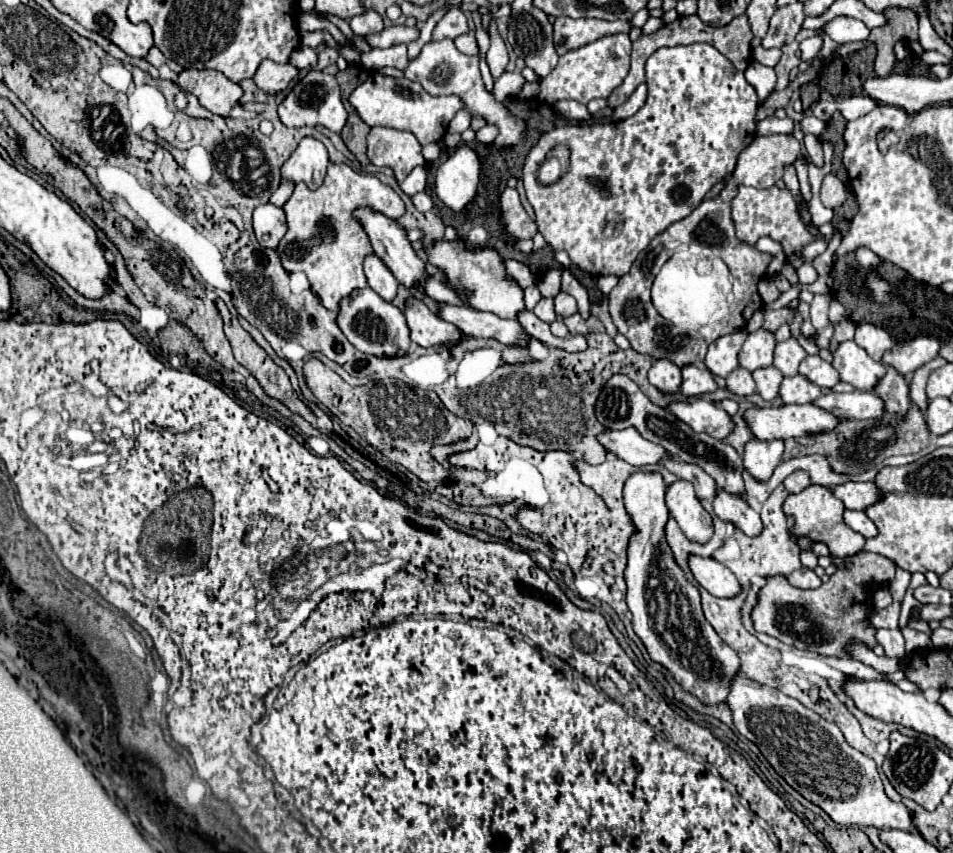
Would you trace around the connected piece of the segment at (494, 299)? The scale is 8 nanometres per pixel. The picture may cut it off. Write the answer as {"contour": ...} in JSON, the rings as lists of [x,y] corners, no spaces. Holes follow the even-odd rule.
{"contour":[[[456,239],[454,243],[440,241],[434,247],[426,247],[426,251],[428,251],[430,263],[448,275],[450,289],[458,291],[460,297],[470,301],[478,311],[490,311],[490,313],[496,313],[498,317],[516,319],[516,315],[524,309],[522,289],[504,275],[504,263],[498,257],[498,253],[494,253],[494,249],[486,247],[480,251],[468,251],[464,241]],[[462,289],[470,289],[474,295],[464,297]]]}

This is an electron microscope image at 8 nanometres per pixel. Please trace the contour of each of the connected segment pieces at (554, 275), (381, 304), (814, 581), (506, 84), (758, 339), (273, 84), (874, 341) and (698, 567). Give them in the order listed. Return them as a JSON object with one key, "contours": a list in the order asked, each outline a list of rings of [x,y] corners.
{"contours":[[[[552,269],[542,276],[538,287],[543,297],[554,298],[561,291],[561,275],[560,269]]],[[[370,287],[360,289],[358,293],[352,293],[346,301],[342,301],[342,309],[338,311],[338,327],[346,335],[346,339],[362,353],[374,355],[374,357],[398,357],[406,355],[410,349],[410,329],[406,325],[404,313],[392,305],[386,303],[374,293]]],[[[806,567],[796,569],[796,571],[790,573],[786,579],[788,579],[790,585],[794,585],[794,587],[798,587],[798,589],[816,589],[816,587],[822,585],[820,577],[818,577],[812,569],[806,569]]],[[[504,71],[498,79],[494,79],[494,95],[504,101],[506,97],[516,95],[520,89],[521,85],[524,85],[524,77],[518,73],[518,71]]],[[[758,329],[756,333],[750,333],[746,343],[742,345],[740,353],[738,353],[738,363],[740,367],[748,369],[750,373],[762,367],[770,367],[772,365],[772,353],[774,353],[776,341],[774,341],[774,333]]],[[[264,61],[258,69],[258,73],[254,75],[256,85],[266,91],[266,93],[278,93],[284,91],[292,79],[298,77],[298,69],[290,63],[286,65],[278,65],[274,61]]],[[[862,323],[862,325],[856,327],[854,341],[864,348],[870,357],[878,362],[881,362],[886,351],[894,347],[892,337],[884,329],[868,325],[868,323]]],[[[692,555],[690,569],[694,579],[714,597],[728,599],[728,597],[736,597],[742,591],[734,573],[726,565],[718,563],[716,559],[702,559]]]]}

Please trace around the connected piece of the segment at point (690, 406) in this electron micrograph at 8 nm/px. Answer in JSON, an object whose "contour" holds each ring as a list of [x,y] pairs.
{"contour":[[[704,399],[690,403],[672,403],[670,411],[684,423],[688,423],[698,433],[708,433],[714,439],[726,439],[734,431],[732,417],[718,405]]]}

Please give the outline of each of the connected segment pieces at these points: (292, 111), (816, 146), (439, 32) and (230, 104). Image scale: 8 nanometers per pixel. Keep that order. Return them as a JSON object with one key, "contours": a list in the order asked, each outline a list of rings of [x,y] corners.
{"contours":[[[[308,71],[308,75],[298,81],[294,85],[294,89],[290,91],[290,95],[280,103],[278,107],[278,115],[280,115],[280,121],[288,127],[302,127],[302,125],[322,125],[334,133],[340,133],[342,127],[346,125],[346,119],[348,119],[348,113],[344,109],[344,103],[340,99],[340,87],[336,83],[336,77],[334,75],[326,75],[322,71]]],[[[804,135],[804,147],[806,147],[806,153],[810,157],[810,161],[818,167],[824,165],[824,155],[822,155],[822,145],[820,141],[814,137],[814,135]]],[[[454,7],[454,9],[450,9],[450,11],[438,21],[432,39],[434,39],[434,41],[456,39],[458,35],[464,35],[464,33],[468,33],[468,31],[470,31],[470,27],[468,27],[468,23],[466,23],[466,15],[464,15],[458,7]]],[[[186,69],[178,75],[178,85],[182,91],[192,93],[204,109],[220,117],[230,117],[230,111],[244,95],[238,83],[212,69]]]]}

